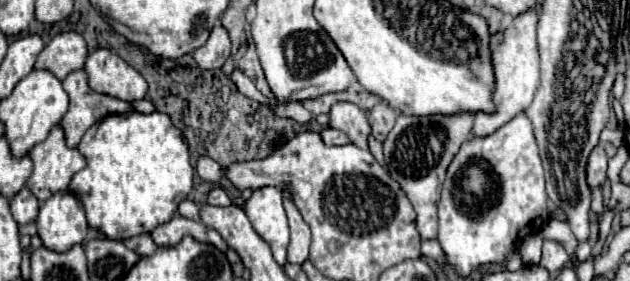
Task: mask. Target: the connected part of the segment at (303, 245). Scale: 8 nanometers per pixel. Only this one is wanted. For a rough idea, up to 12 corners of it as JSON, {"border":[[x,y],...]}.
{"border":[[284,191],[290,225],[288,261],[304,263],[310,247],[310,227]]}

